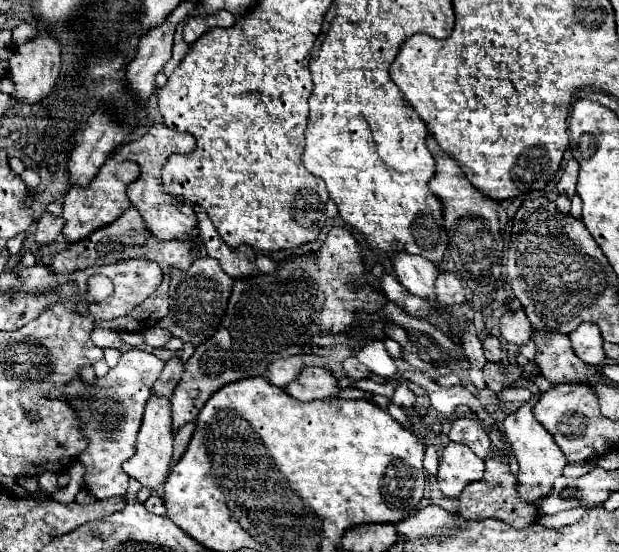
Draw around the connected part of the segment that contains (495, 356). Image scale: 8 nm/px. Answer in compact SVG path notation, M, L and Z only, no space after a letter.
M487 337L483 343L483 351L485 351L485 359L489 363L501 363L503 351L501 351L501 343L497 337Z

